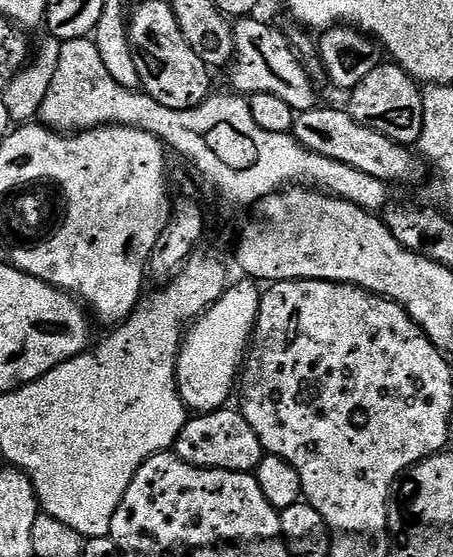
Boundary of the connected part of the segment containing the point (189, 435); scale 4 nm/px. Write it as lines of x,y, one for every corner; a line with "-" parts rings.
229,410
206,411
186,418
185,427
179,433
175,444
175,454
196,467
210,467
220,471
256,472
257,466
267,452
261,446
255,429
247,425
245,416
240,410

